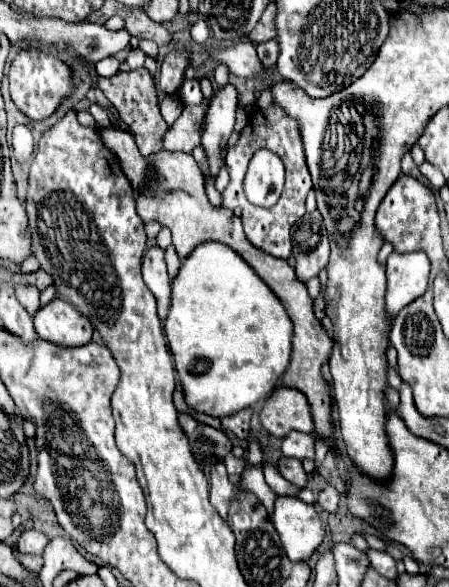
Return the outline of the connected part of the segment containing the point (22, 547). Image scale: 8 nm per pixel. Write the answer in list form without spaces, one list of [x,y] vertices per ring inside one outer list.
[[[27,529],[19,535],[19,541],[17,541],[17,549],[19,553],[31,553],[31,555],[43,555],[47,543],[51,539],[47,535],[43,535],[41,531],[37,529]]]

